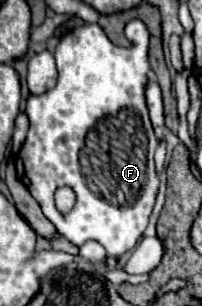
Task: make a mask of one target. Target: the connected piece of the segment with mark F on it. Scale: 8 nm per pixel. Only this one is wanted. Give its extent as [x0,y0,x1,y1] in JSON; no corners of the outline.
[16,19,158,257]

